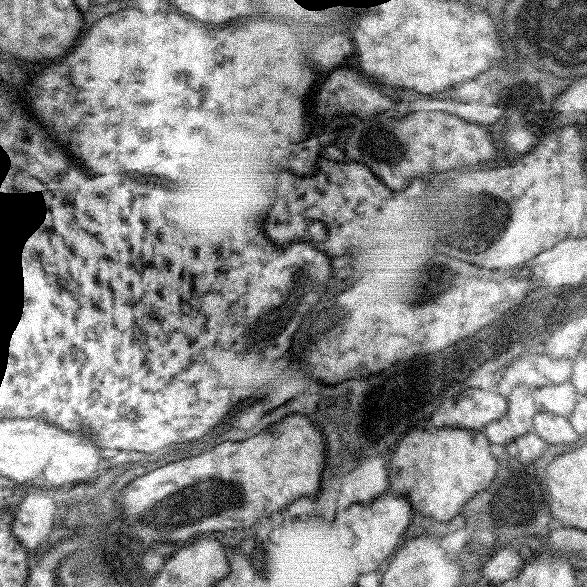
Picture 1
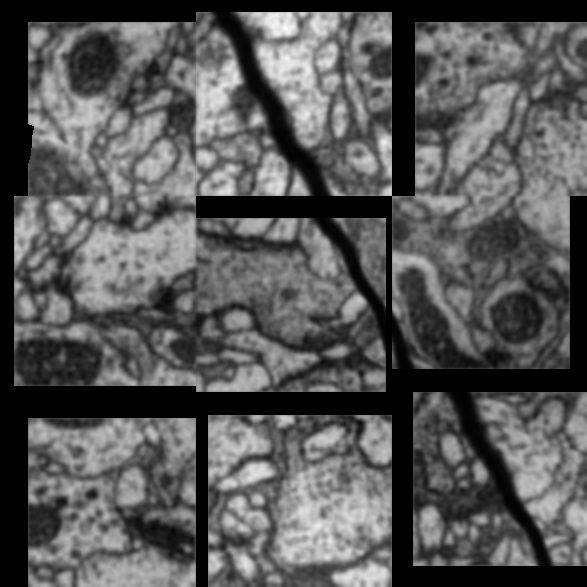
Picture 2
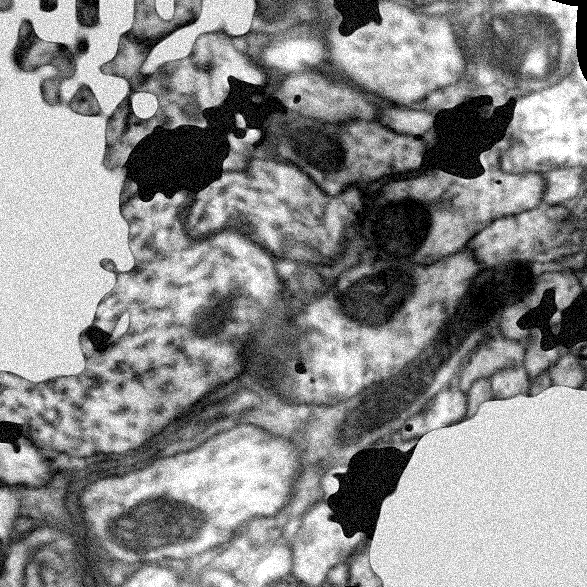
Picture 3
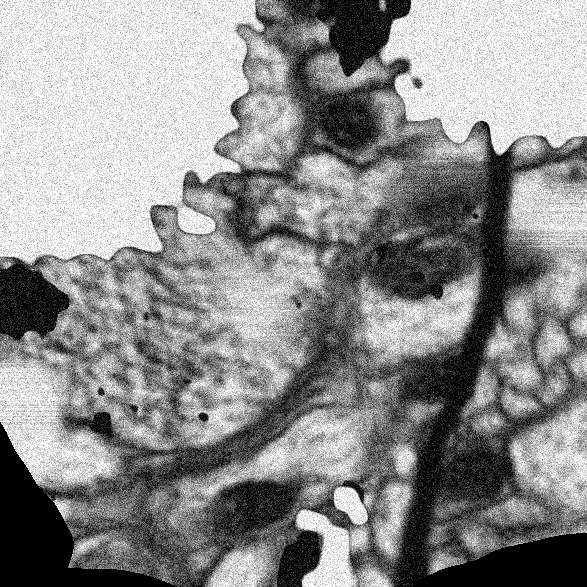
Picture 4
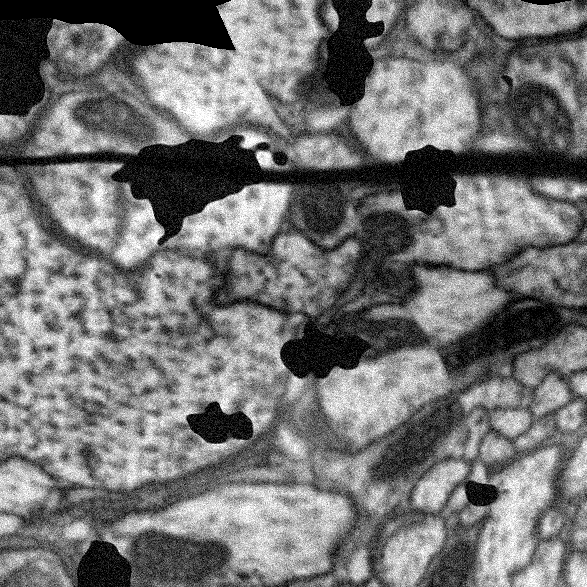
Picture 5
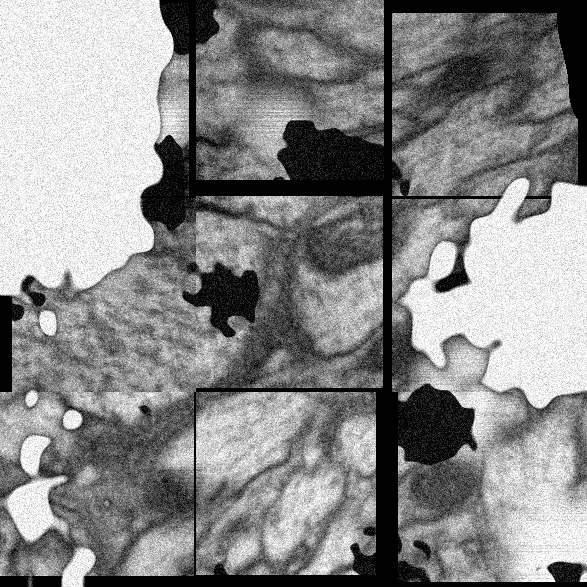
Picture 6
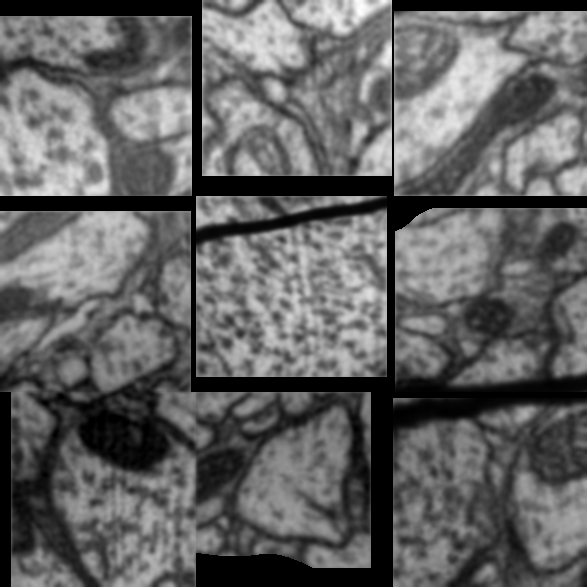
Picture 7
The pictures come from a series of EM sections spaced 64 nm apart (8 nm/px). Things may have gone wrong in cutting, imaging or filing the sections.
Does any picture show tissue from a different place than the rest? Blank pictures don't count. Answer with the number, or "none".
2

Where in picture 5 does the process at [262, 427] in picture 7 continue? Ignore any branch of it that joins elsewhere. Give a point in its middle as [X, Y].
[477, 511]

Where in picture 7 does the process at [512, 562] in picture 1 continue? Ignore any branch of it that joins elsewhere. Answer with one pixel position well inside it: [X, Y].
[209, 540]

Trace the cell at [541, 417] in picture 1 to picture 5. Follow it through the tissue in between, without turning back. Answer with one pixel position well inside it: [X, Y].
[495, 450]

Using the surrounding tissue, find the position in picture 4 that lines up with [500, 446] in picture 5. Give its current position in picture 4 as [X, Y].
[524, 405]

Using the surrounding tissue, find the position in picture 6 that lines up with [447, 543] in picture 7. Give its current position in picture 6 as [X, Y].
[241, 324]

